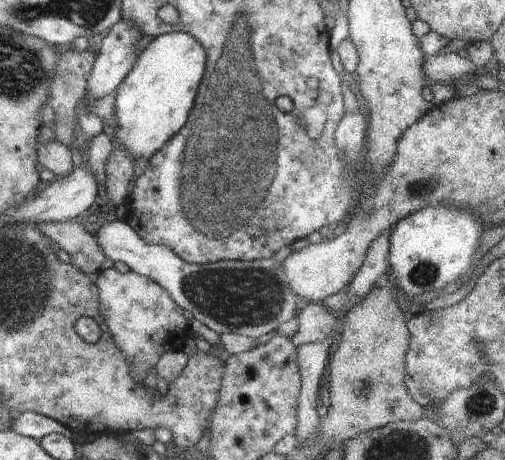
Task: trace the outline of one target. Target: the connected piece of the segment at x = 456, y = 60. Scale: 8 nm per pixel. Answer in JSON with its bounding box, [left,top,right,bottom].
[423,52,477,84]

